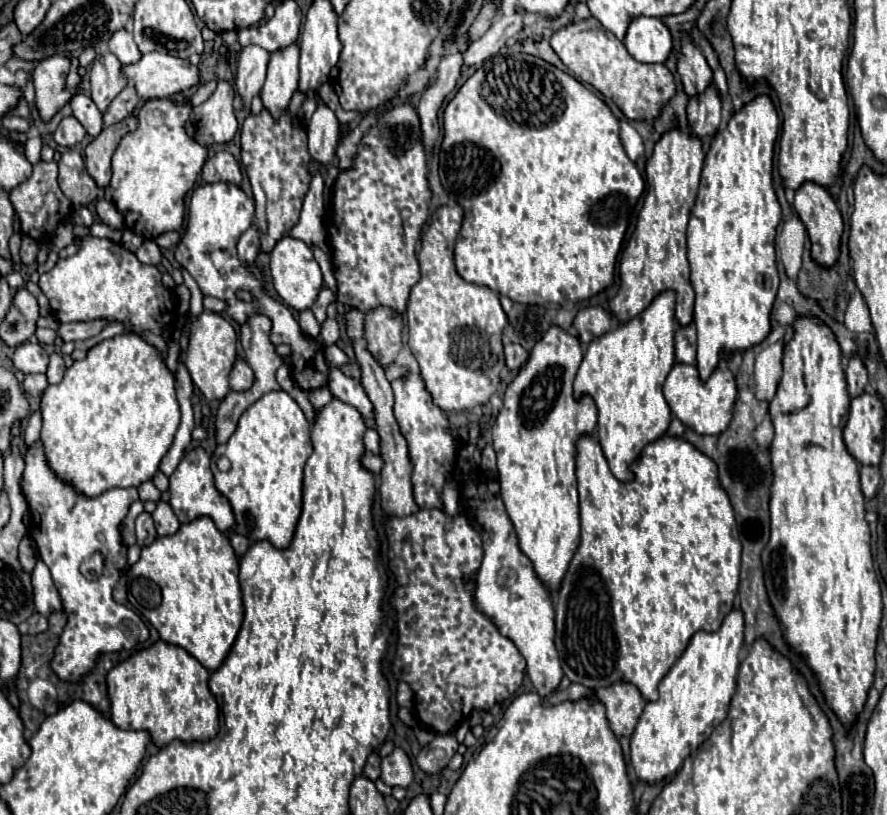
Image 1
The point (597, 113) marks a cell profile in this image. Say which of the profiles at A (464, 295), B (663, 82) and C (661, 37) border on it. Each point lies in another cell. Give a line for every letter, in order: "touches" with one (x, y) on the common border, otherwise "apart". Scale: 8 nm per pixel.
A: touches (454, 262)
B: touches (579, 79)
C: apart

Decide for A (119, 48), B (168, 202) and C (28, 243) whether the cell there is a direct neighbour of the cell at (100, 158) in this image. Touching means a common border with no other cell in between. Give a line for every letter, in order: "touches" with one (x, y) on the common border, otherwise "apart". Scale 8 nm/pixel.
A: apart
B: touches (117, 147)
C: apart

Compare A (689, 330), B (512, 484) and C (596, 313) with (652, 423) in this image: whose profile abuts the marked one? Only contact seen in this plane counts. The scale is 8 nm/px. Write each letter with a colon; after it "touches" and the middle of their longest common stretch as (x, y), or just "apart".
A: touches (674, 342)
B: touches (585, 394)
C: touches (600, 334)

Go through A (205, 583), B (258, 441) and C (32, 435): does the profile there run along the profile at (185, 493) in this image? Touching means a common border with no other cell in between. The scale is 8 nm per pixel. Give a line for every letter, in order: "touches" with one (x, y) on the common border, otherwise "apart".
A: touches (210, 519)
B: touches (221, 492)
C: apart

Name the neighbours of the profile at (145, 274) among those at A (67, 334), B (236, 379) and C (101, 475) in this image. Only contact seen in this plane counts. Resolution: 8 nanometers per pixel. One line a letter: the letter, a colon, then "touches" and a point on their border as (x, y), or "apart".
A: touches (86, 320)
B: apart
C: touches (147, 342)

